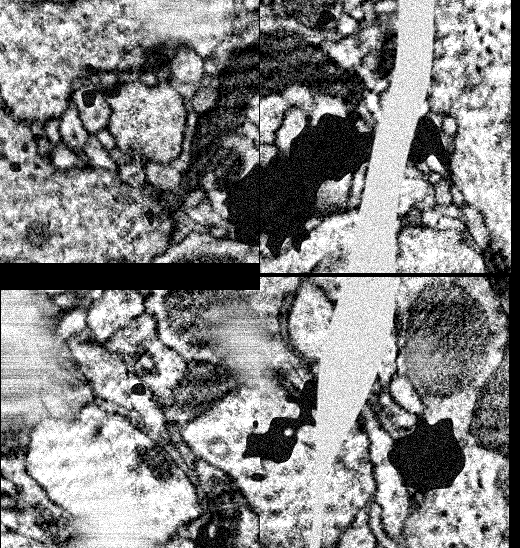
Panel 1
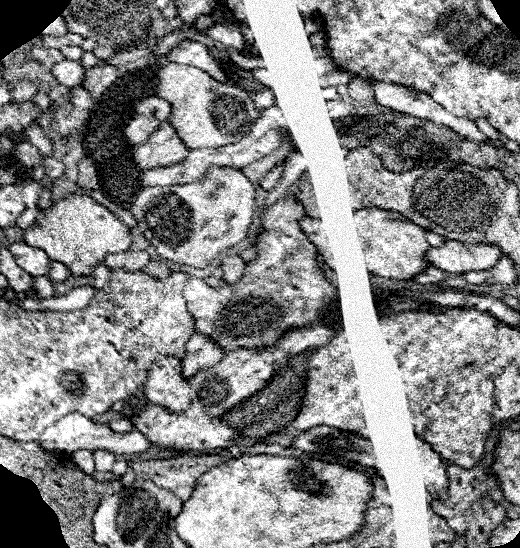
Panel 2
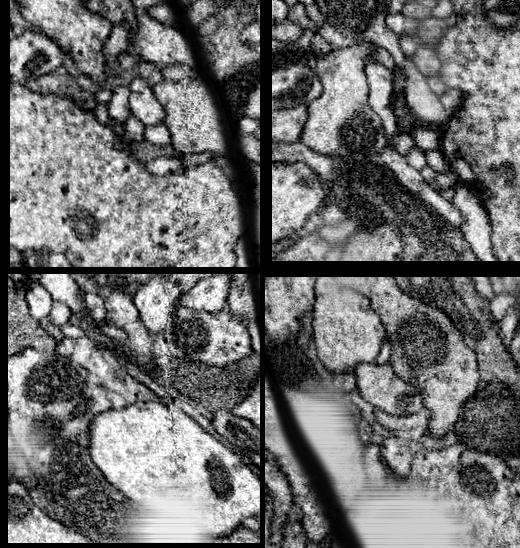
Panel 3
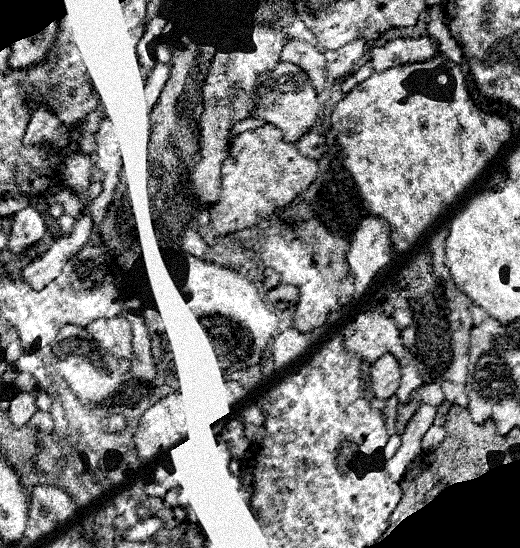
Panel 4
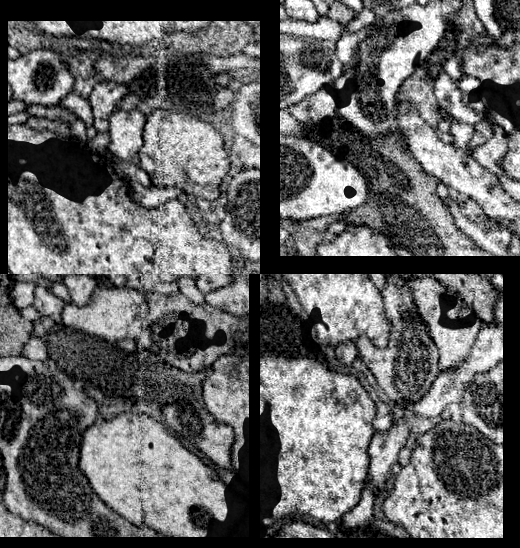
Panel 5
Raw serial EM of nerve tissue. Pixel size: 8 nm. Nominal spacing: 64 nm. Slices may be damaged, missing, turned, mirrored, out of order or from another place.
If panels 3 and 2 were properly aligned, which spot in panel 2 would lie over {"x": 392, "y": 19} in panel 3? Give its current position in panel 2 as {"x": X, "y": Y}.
{"x": 172, "y": 7}

